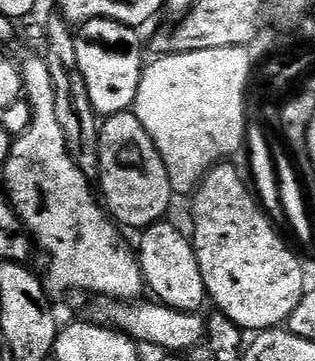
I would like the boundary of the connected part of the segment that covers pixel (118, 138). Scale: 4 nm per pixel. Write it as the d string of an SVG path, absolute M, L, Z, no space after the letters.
M131 110L118 112L117 115L109 115L99 124L99 151L98 191L102 196L102 203L107 214L121 228L143 229L149 227L151 223L161 222L167 216L164 214L167 213L168 206L174 201L170 179L166 173L166 165L163 163L150 133L142 127L142 122L138 121L138 117Z

